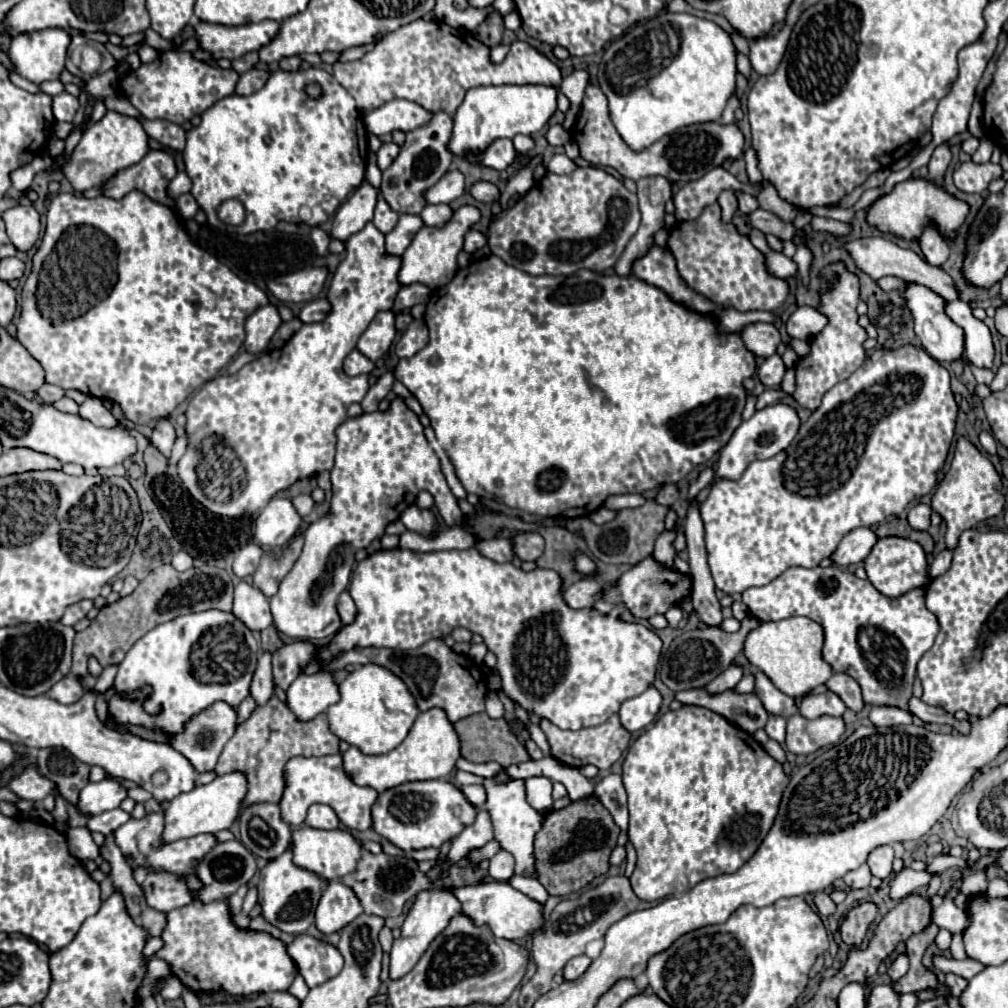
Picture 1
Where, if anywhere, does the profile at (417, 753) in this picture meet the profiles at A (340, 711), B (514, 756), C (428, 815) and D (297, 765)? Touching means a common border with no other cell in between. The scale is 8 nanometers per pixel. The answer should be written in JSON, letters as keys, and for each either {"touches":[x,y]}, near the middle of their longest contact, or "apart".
{"A":{"touches":[389,750]},"B":{"touches":[458,738]},"C":{"touches":[412,781]},"D":{"touches":[354,780]}}

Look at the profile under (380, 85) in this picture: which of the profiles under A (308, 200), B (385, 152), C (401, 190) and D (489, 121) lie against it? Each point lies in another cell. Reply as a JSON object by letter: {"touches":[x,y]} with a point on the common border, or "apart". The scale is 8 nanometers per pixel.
{"A":{"touches":[348,92]},"B":"apart","C":{"touches":[444,112]},"D":{"touches":[501,84]}}

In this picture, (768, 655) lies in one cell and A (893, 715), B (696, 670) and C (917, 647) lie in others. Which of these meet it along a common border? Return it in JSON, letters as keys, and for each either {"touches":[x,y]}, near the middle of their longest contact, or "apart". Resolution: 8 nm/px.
{"A":"apart","B":{"touches":[747,636]},"C":{"touches":[816,622]}}

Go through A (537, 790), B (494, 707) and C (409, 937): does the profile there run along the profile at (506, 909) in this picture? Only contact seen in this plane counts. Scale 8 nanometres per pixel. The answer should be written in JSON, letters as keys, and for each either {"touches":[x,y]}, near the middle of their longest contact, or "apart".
{"A":"apart","B":"apart","C":{"touches":[457,898]}}

